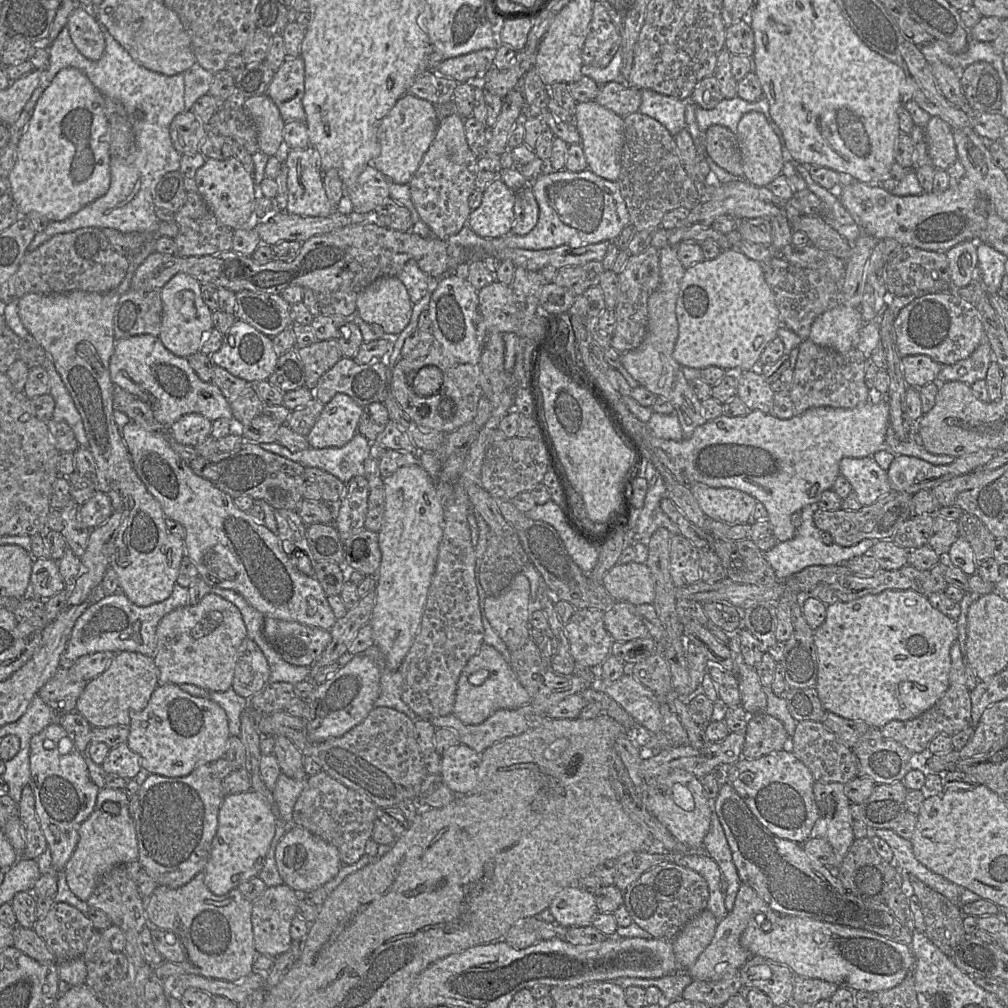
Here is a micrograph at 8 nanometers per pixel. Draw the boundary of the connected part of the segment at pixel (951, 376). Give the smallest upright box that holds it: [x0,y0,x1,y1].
[936,339,993,386]

